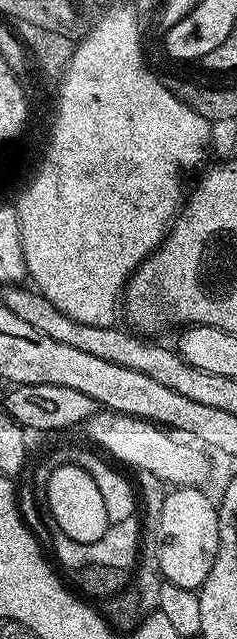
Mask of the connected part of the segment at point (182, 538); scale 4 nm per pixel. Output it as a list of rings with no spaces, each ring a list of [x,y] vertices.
[[[175,487],[166,494],[161,506],[160,527],[157,534],[159,540],[160,567],[164,582],[175,584],[177,587],[197,591],[205,583],[205,575],[213,568],[213,559],[217,559],[217,523],[219,511],[214,500],[203,494],[199,487]]]

